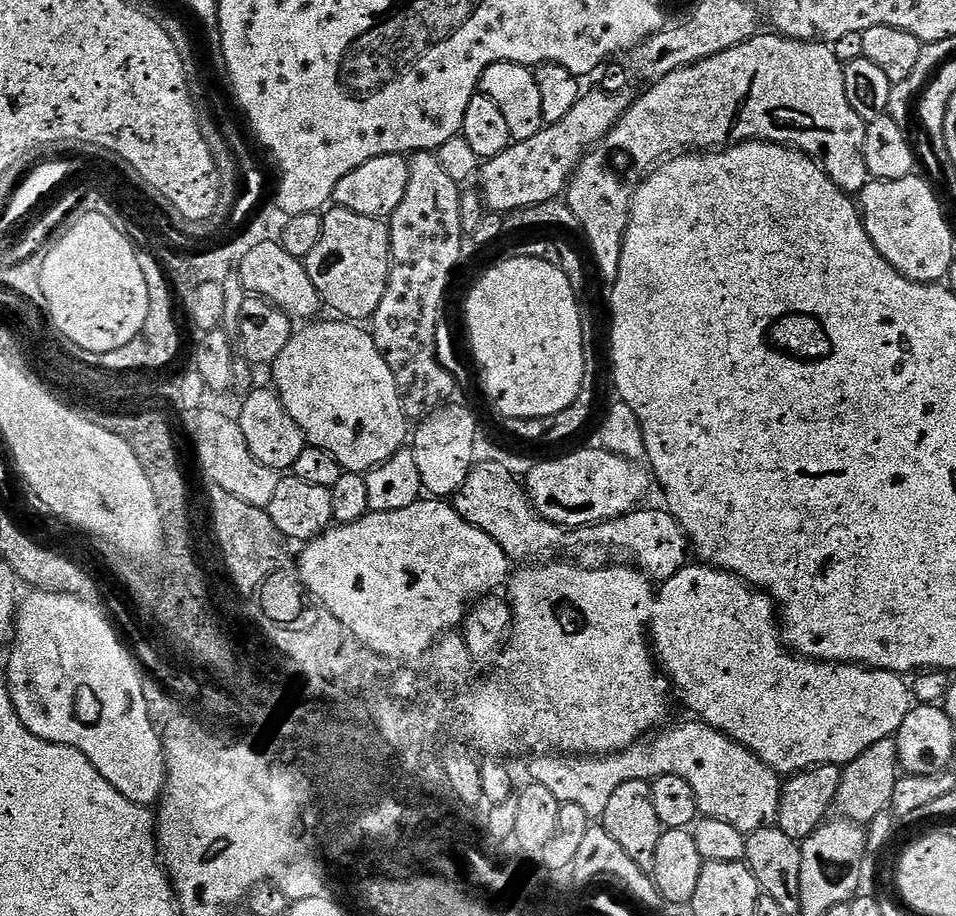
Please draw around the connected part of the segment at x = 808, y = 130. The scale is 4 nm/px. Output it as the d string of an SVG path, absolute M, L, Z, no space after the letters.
M757 34L730 50L722 50L722 54L714 54L696 64L674 70L655 81L649 92L633 99L624 117L595 146L589 148L572 173L566 185L566 203L576 216L579 231L584 231L592 247L592 256L605 282L615 280L618 274L624 231L628 215L632 213L636 188L641 179L669 154L681 150L716 150L729 141L742 144L745 140L768 140L772 144L787 144L789 148L811 156L843 192L859 194L866 187L870 177L862 146L866 142L868 126L846 98L844 65L827 43L771 35Z

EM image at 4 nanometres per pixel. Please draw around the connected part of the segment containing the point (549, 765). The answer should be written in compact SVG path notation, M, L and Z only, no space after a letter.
M703 722L695 723L680 724L677 728L665 727L609 756L560 754L555 757L557 760L547 760L544 757L547 755L533 755L536 757L528 764L531 783L546 786L560 805L573 804L586 810L588 817L600 818L606 810L606 802L610 802L610 794L623 783L635 780L651 782L666 774L675 774L690 785L690 790L694 790L700 816L730 822L746 834L773 825L782 787L779 773L718 729Z

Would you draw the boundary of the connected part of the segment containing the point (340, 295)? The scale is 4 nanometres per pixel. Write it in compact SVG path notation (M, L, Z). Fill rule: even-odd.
M329 207L322 216L322 234L314 250L302 261L306 274L320 295L321 305L325 309L333 308L337 317L349 322L368 322L378 310L378 302L382 302L382 294L386 292L388 275L392 265L392 247L388 225L384 220L375 220L362 214L354 214L354 210Z

